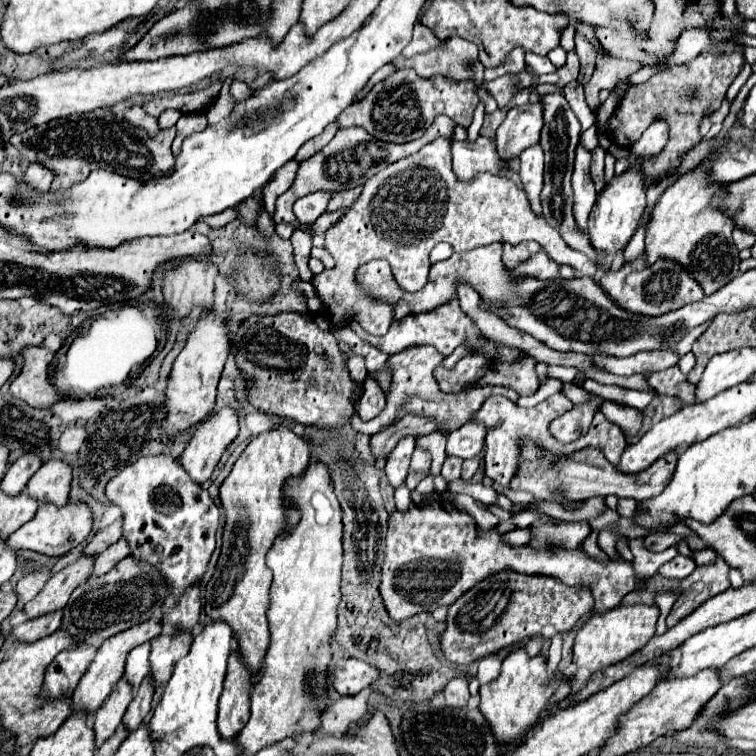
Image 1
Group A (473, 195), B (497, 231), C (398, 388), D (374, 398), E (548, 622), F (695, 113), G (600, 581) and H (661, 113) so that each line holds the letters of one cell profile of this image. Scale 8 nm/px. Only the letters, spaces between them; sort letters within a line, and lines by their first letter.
A B
C
D
E
F H
G

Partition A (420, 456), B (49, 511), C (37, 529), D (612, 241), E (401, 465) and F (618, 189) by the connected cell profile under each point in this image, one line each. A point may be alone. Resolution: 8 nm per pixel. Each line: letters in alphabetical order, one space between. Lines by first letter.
A
B C
D F
E

